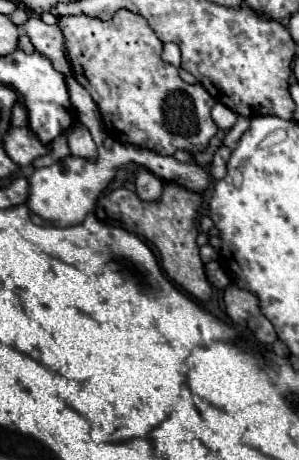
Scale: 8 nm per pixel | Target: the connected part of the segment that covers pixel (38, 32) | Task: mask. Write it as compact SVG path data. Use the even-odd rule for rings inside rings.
M30 17L24 25L28 37L32 39L34 47L48 55L50 61L54 63L54 67L64 73L66 77L70 75L70 59L66 55L66 49L64 49L64 37L62 37L62 31L58 25L46 25L40 17Z

